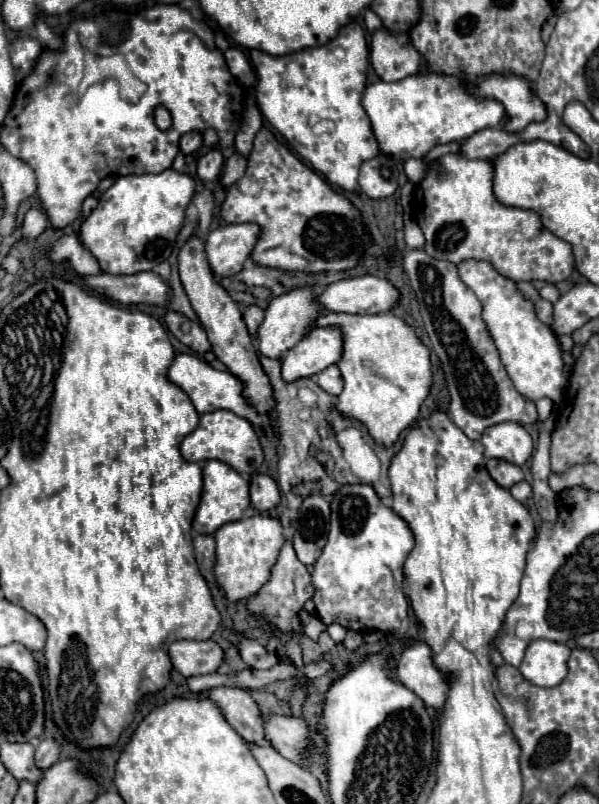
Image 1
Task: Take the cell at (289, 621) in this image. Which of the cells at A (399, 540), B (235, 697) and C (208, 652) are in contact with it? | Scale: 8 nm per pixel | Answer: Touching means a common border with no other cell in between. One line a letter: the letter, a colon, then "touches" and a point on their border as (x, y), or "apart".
A: touches (312, 585)
B: apart
C: apart

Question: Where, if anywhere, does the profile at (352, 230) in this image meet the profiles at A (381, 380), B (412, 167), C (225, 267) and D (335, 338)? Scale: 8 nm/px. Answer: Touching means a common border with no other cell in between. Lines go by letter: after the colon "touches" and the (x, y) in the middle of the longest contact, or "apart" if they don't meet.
A: apart
B: apart
C: touches (247, 222)
D: apart

